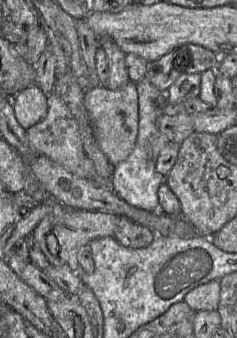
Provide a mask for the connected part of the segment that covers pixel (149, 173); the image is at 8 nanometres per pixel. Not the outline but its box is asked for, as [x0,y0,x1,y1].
[111,77,168,212]

